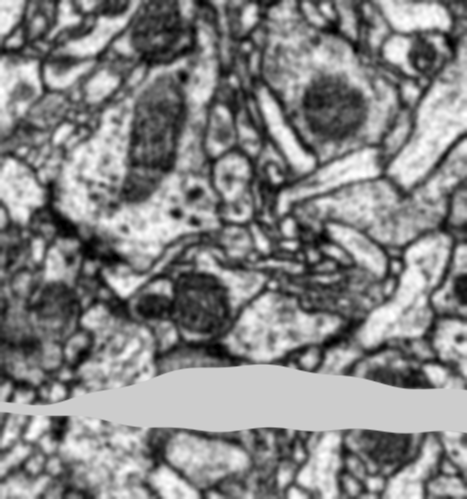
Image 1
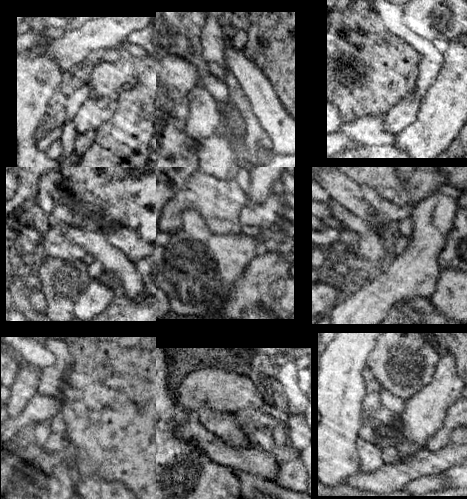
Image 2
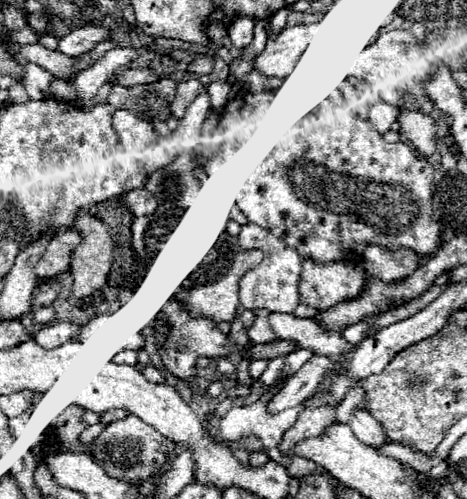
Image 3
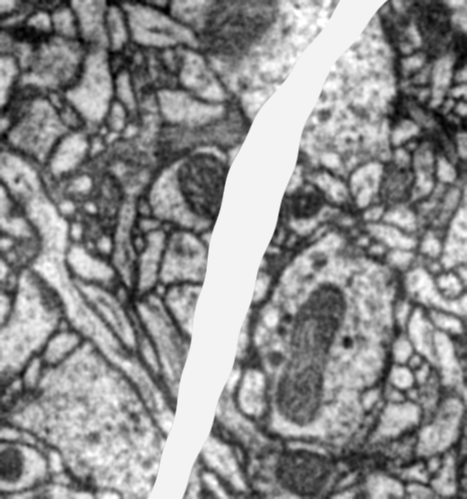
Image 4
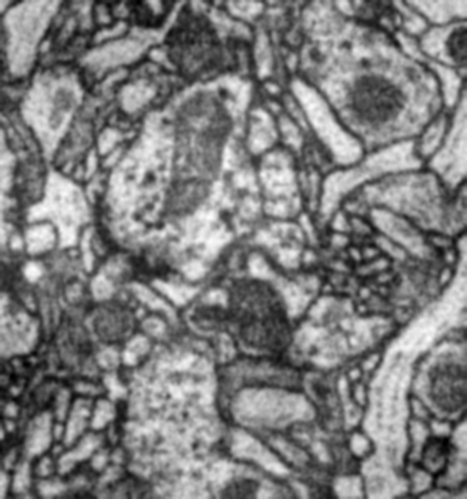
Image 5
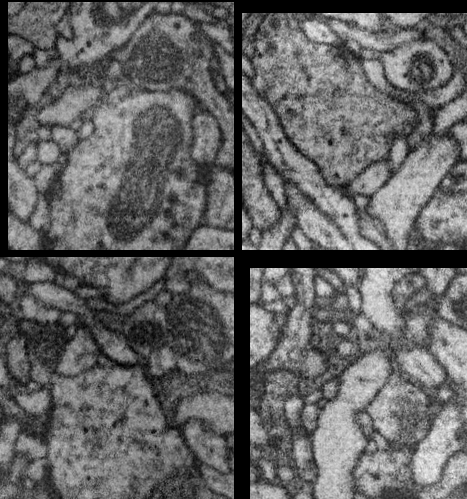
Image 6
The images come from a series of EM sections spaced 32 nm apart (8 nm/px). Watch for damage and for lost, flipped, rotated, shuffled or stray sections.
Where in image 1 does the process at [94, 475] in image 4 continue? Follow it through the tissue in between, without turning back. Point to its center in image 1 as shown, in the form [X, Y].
[318, 76]

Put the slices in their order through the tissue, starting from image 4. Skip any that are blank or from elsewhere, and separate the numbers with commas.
4, 6, 3, 2, 5, 1

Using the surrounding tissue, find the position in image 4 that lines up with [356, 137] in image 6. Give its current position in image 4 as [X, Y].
[71, 393]

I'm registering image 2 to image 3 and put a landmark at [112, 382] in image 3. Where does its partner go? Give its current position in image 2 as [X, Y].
[336, 374]

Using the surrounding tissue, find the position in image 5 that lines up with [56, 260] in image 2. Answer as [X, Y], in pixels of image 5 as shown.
[100, 308]

